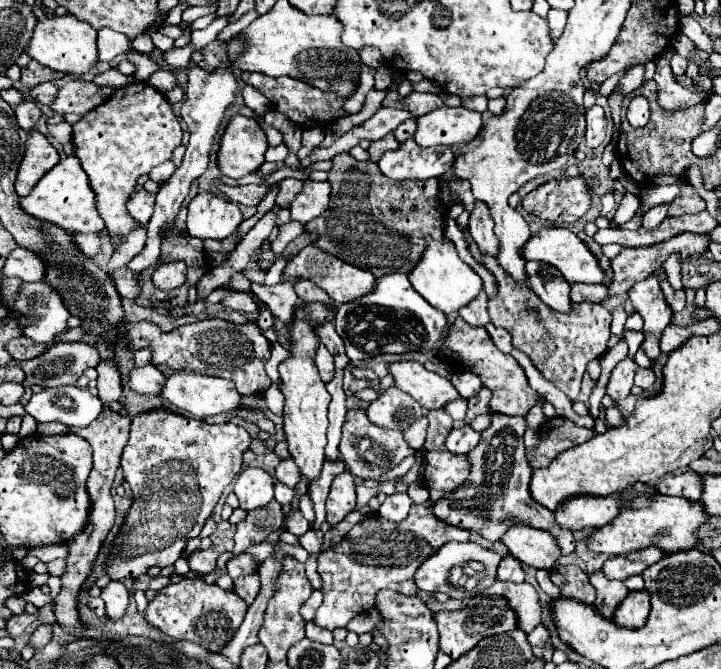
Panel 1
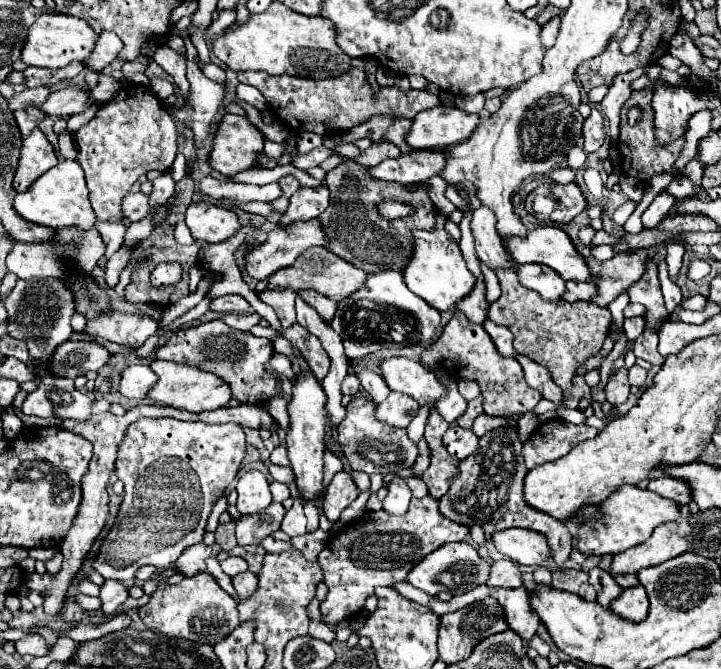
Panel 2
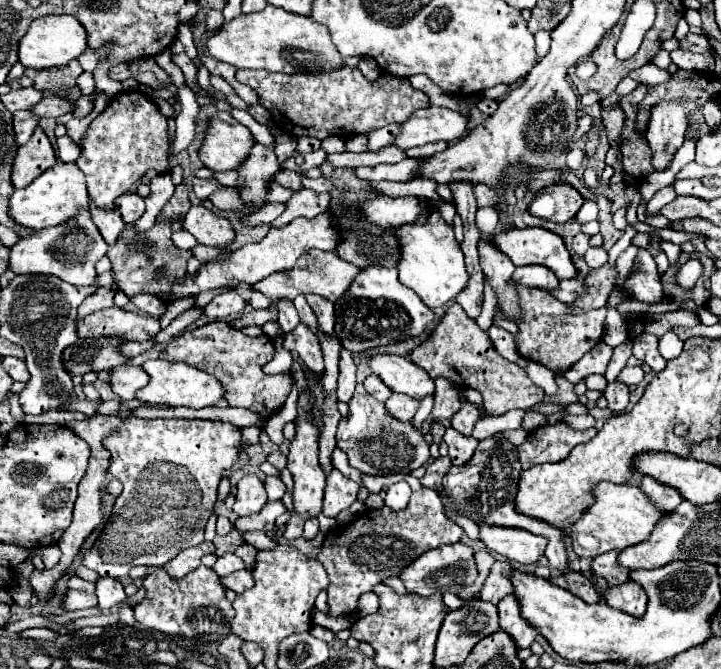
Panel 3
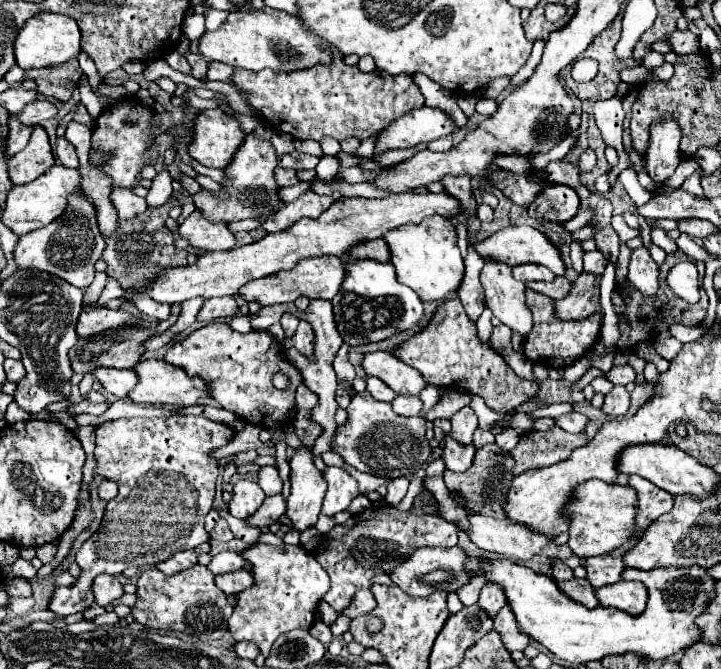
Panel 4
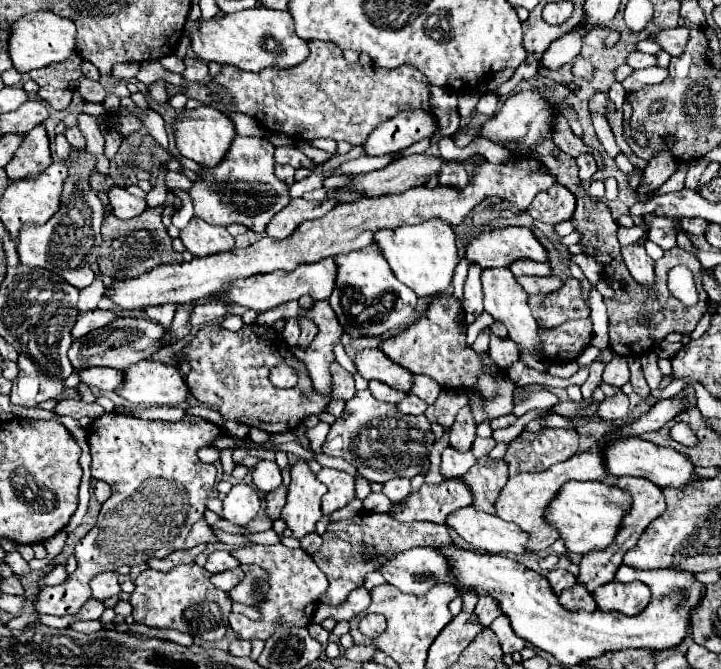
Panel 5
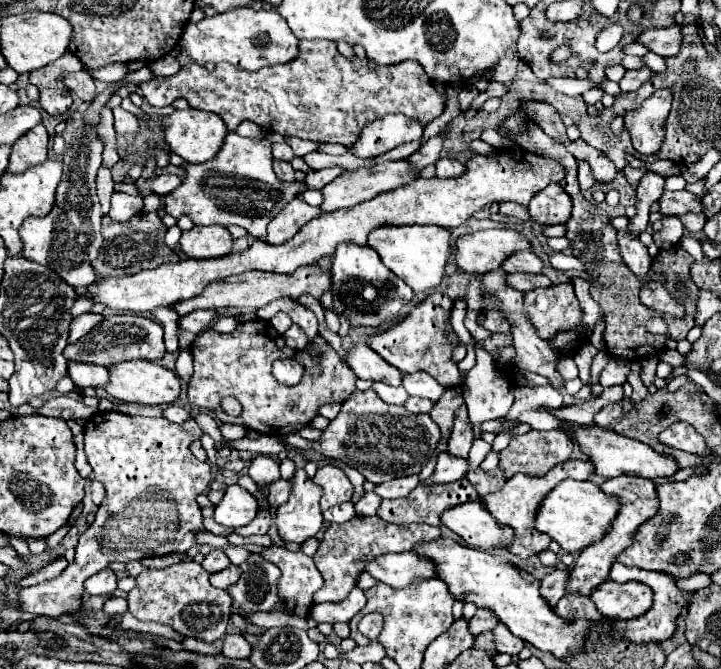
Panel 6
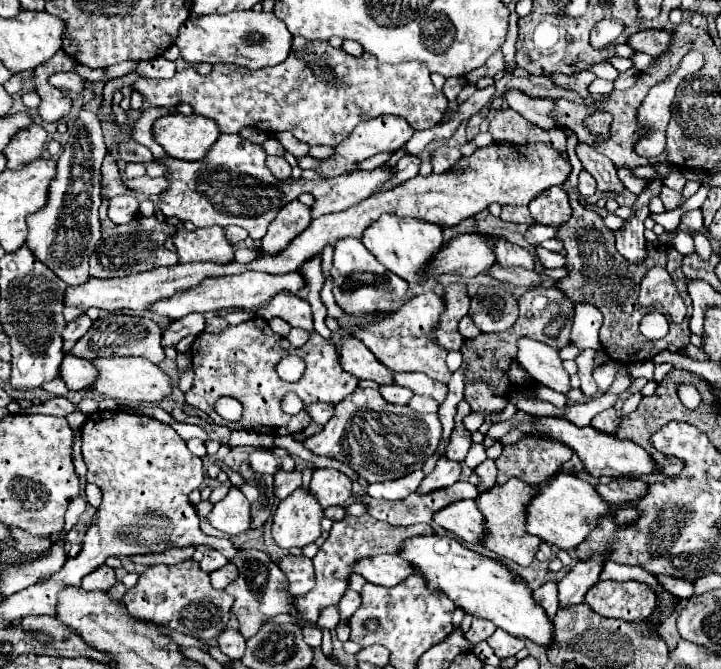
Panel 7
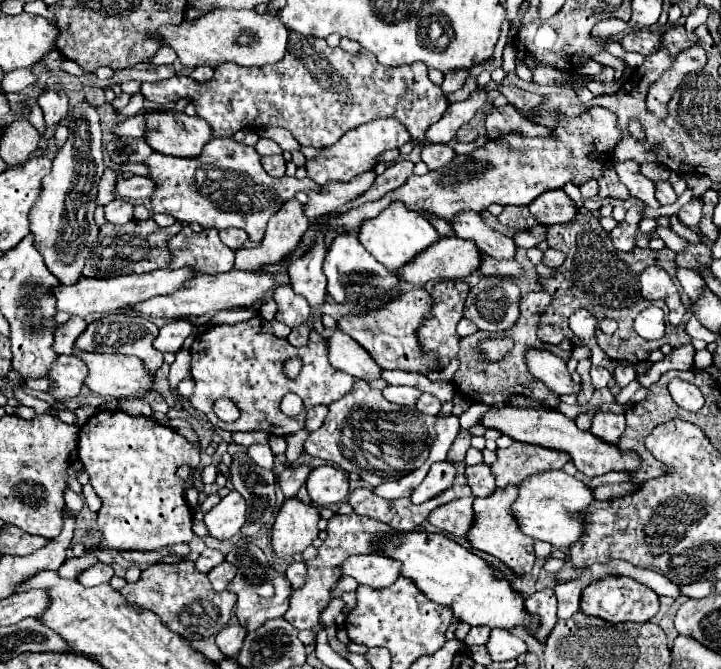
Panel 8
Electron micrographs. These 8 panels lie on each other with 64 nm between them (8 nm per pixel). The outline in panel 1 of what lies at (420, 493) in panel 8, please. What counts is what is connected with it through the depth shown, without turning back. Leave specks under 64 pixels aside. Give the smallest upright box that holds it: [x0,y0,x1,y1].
[446,426,480,454]

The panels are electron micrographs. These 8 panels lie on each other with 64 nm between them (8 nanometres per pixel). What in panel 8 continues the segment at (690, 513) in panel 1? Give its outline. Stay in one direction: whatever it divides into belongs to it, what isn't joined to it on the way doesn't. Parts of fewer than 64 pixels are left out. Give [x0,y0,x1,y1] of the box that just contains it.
[510,470,594,550]

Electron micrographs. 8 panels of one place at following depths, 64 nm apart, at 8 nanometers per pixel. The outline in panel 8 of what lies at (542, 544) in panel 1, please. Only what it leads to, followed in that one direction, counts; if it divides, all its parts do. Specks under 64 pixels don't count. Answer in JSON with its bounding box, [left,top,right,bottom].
[426,496,474,538]

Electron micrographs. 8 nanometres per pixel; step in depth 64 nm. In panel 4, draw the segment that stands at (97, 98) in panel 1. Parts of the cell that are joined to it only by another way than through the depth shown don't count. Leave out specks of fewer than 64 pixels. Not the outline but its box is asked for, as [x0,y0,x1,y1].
[16,100,58,126]

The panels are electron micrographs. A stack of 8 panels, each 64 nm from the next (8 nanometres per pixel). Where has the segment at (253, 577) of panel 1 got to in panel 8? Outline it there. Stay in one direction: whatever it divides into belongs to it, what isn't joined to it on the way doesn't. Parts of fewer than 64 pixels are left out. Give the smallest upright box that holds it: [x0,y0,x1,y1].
[208,560,236,592]

